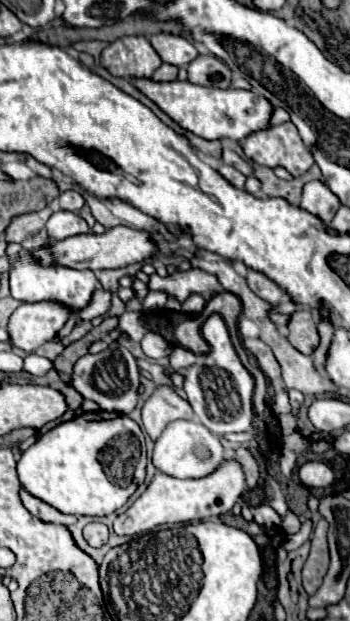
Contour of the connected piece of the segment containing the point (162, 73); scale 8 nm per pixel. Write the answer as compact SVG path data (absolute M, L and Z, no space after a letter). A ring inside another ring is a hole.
M161 64L161 68L157 68L151 78L157 82L171 82L177 78L177 72L179 72L179 68L175 68L173 64Z

